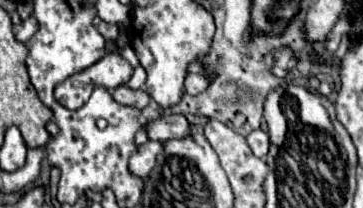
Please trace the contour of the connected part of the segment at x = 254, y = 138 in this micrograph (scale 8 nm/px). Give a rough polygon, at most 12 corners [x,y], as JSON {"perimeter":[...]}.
{"perimeter":[[257,129],[247,135],[247,143],[257,157],[269,151],[269,137]]}

